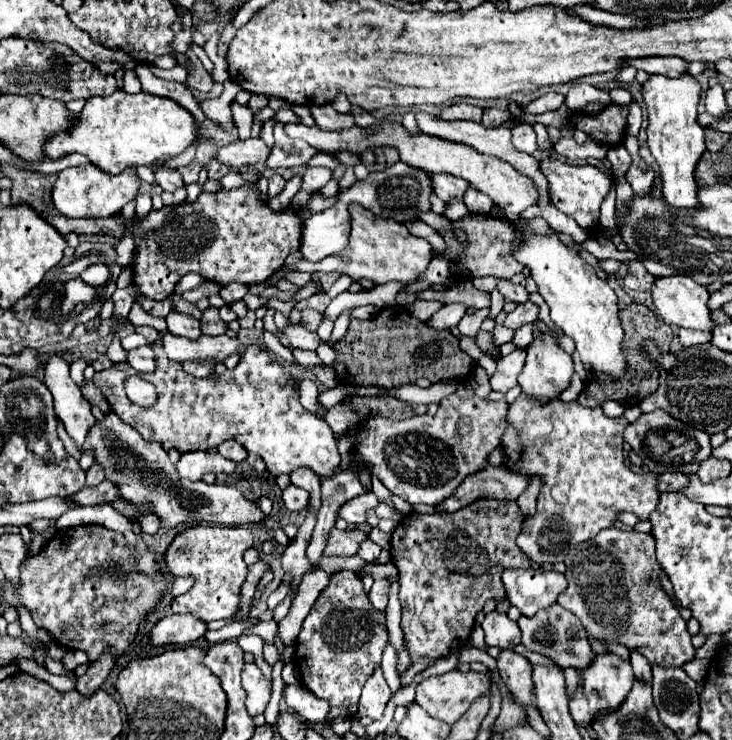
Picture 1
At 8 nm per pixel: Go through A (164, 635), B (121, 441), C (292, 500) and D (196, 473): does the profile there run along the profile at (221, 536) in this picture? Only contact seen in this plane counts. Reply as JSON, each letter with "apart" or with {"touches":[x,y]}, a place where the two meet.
{"A":{"touches":[191,615]},"B":{"touches":[216,524]},"C":"apart","D":"apart"}

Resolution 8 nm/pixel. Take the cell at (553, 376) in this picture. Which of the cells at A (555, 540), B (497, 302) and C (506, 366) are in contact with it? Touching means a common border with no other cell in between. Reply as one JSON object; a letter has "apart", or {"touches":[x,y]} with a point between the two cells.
{"A":{"touches":[538,400]},"B":"apart","C":{"touches":[523,366]}}

